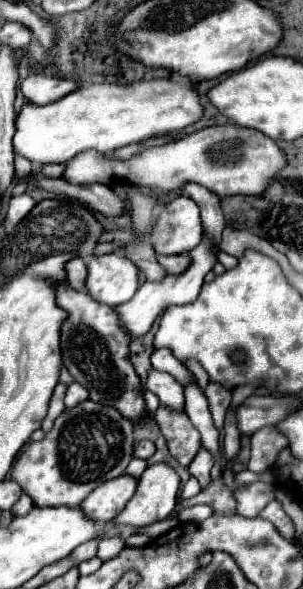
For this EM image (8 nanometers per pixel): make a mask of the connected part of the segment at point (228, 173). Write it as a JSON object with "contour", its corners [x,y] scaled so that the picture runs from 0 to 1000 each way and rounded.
{"contour":[[[710,212],[591,239],[545,243],[531,250],[492,250],[465,263],[419,273],[360,270],[353,263],[320,263],[320,256],[287,256],[254,263],[221,277],[208,304],[248,314],[281,311],[353,311],[360,304],[419,304],[459,317],[492,317],[525,328],[558,328],[597,321],[617,307],[657,311],[723,334],[762,331],[861,331],[881,324],[894,304],[947,280],[947,267],[921,246],[868,229],[861,222],[789,216],[789,212]]]}

